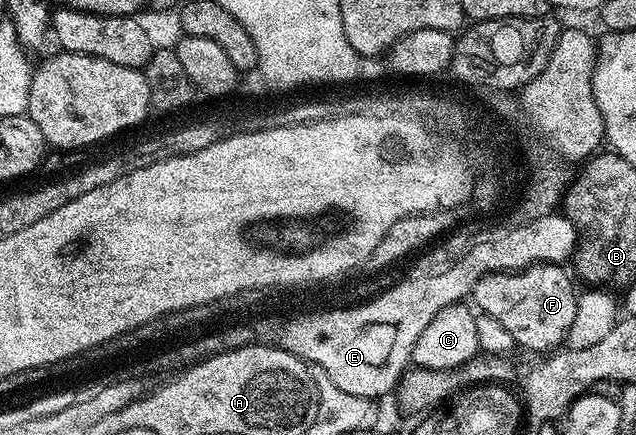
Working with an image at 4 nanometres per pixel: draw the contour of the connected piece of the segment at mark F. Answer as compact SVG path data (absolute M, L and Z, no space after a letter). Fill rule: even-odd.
M537 262L525 270L484 274L473 289L472 305L480 313L491 316L491 320L499 320L499 324L511 332L518 347L544 352L556 351L569 337L579 297L579 290L573 287L574 279L570 271L565 269L564 265L555 262Z

